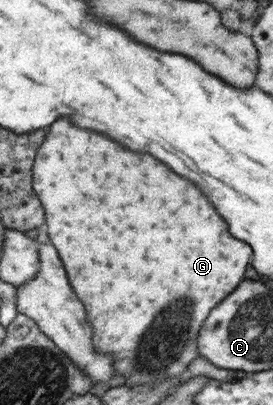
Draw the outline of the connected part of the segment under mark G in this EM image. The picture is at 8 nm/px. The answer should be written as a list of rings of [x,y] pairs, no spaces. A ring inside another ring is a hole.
[[[68,118],[58,120],[58,124],[54,124],[54,128],[50,128],[50,132],[47,132],[45,141],[37,150],[32,172],[32,187],[44,208],[46,226],[50,226],[47,230],[48,238],[52,236],[50,242],[58,248],[58,252],[62,252],[62,264],[66,264],[66,272],[70,272],[73,291],[86,306],[86,314],[88,314],[86,320],[93,331],[93,347],[101,353],[110,353],[113,356],[114,375],[126,375],[128,379],[124,385],[135,387],[155,385],[160,381],[188,374],[188,365],[200,356],[196,345],[198,328],[202,326],[210,310],[218,302],[222,302],[244,280],[246,268],[250,264],[252,248],[228,234],[226,220],[222,220],[222,216],[214,210],[208,198],[190,180],[174,174],[166,164],[162,164],[154,156],[148,156],[144,152],[132,152],[104,134],[74,126]]]

